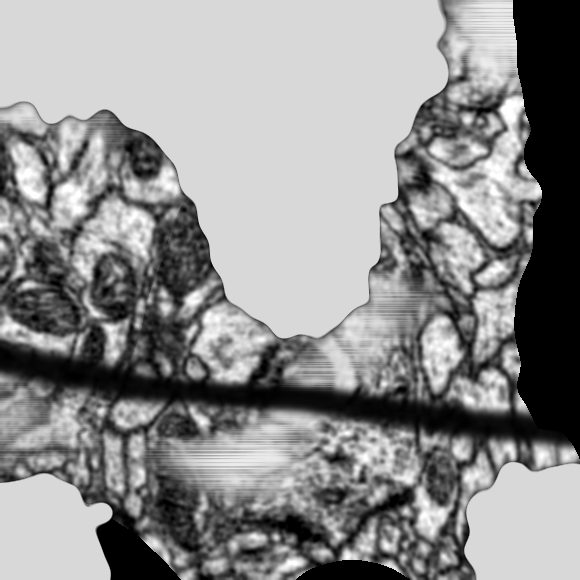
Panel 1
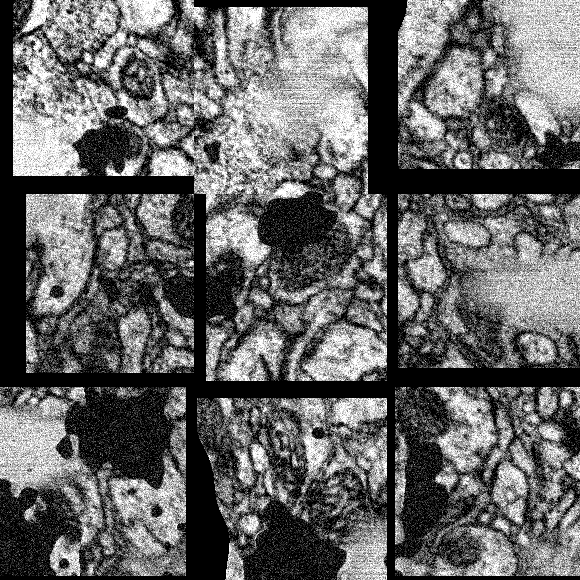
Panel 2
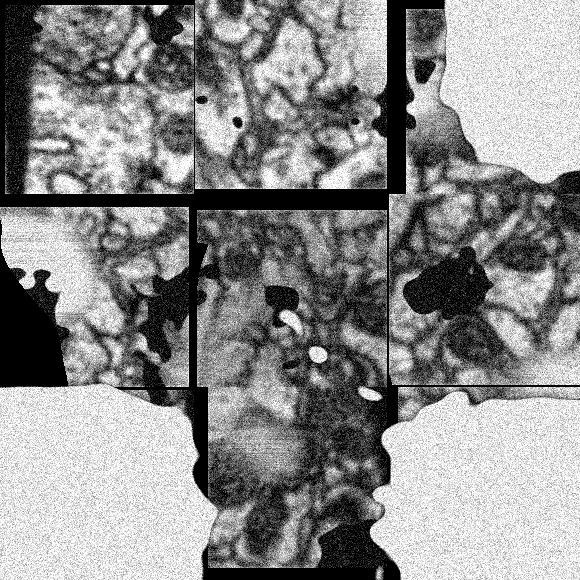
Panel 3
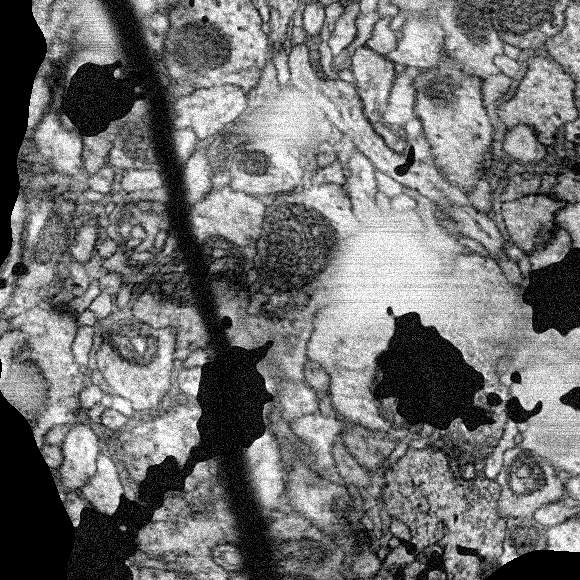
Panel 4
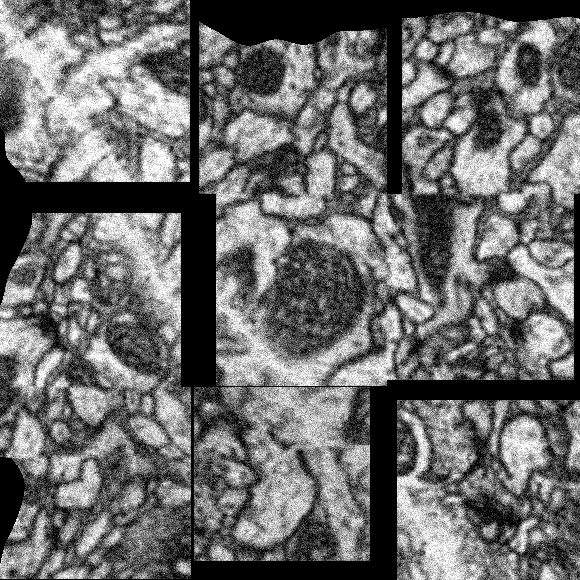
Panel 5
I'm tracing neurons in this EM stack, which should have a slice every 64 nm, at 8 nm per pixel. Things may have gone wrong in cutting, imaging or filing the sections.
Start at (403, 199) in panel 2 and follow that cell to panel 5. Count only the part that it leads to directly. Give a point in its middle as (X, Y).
(3, 437)

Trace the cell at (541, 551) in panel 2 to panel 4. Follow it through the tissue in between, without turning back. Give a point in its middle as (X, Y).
(326, 156)

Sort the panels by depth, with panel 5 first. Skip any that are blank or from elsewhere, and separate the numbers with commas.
5, 1, 4, 3, 2

